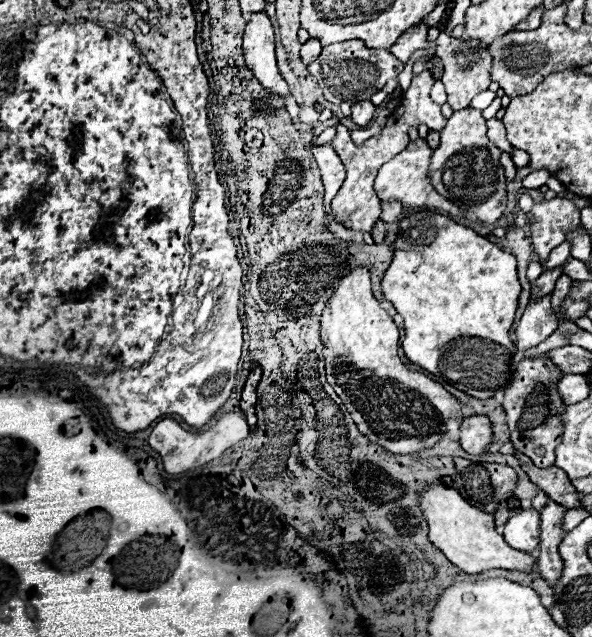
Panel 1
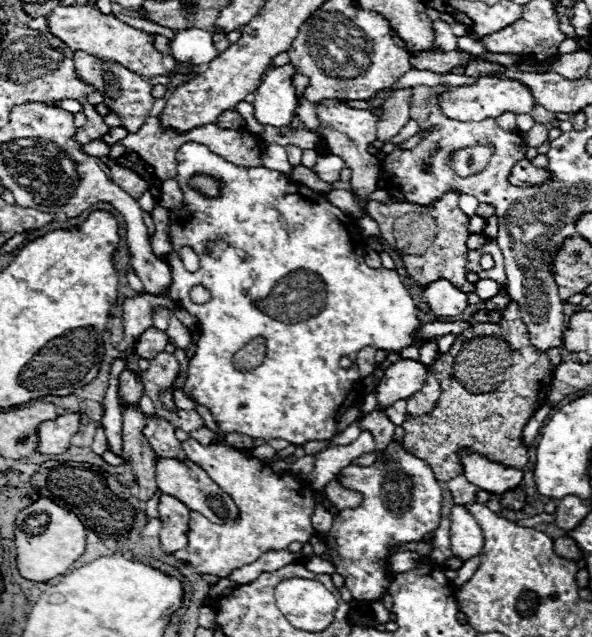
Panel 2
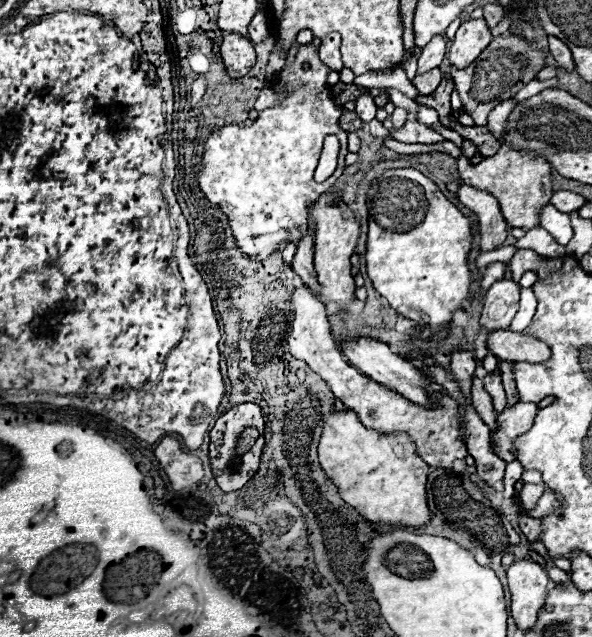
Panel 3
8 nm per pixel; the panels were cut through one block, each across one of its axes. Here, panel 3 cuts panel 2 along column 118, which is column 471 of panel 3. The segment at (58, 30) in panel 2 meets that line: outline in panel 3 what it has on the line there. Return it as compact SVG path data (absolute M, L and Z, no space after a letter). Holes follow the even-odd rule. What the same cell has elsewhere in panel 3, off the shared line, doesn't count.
M484 20L462 22L448 52L450 64L458 70L464 70L478 58L478 54L490 44L490 40L492 34L490 28L486 28Z

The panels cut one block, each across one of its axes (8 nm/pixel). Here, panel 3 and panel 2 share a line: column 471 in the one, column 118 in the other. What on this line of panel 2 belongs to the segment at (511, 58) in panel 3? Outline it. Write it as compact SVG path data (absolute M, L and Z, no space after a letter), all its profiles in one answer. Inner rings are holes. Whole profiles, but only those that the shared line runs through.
M76 50L76 56L74 56L74 64L76 64L76 72L78 76L92 84L102 96L104 96L104 102L108 104L108 108L122 118L122 126L128 130L128 132L134 132L134 130L140 130L140 126L144 124L144 120L148 118L150 110L152 110L152 104L154 104L154 96L150 94L152 86L148 84L148 80L144 80L142 76L126 70L124 66L118 66L114 62L100 62L96 56L90 56L82 50Z

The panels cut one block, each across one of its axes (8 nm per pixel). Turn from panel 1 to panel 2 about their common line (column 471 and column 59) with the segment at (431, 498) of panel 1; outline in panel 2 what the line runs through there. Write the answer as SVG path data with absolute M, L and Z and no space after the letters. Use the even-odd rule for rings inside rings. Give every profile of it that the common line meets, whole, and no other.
M40 498L18 514L14 536L18 548L18 572L34 582L48 582L50 578L64 574L86 550L86 526L82 520L50 498Z

